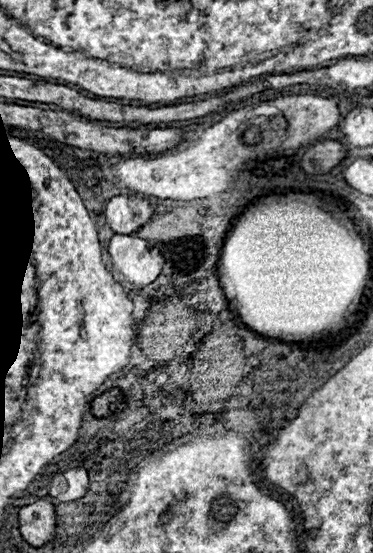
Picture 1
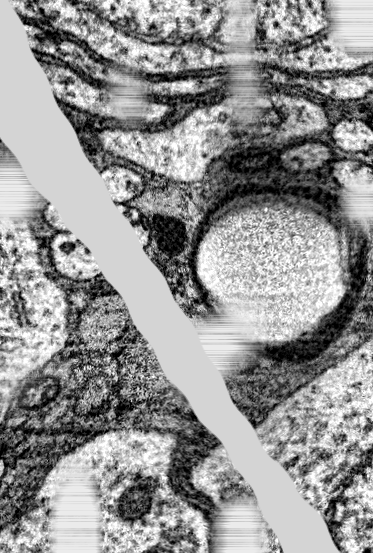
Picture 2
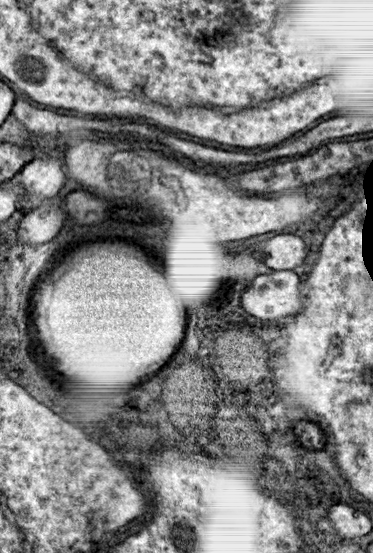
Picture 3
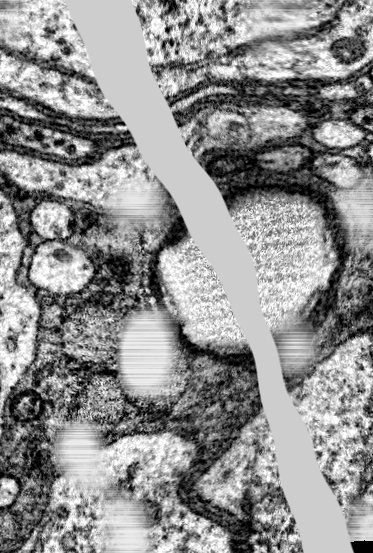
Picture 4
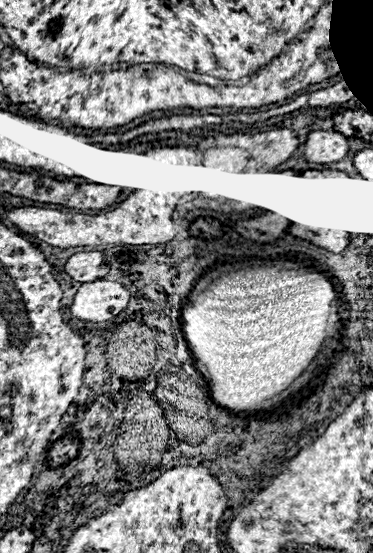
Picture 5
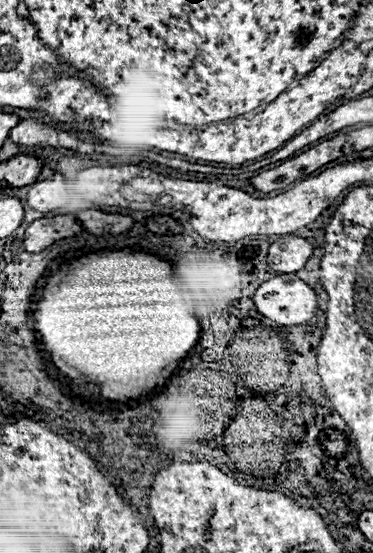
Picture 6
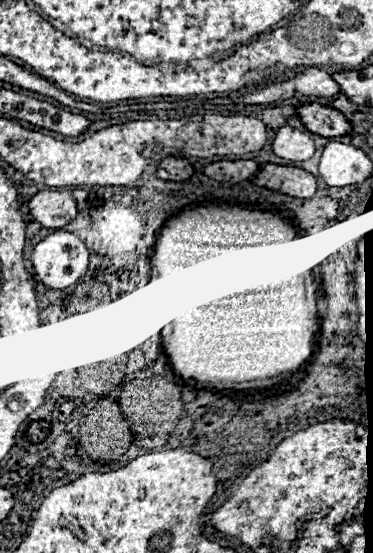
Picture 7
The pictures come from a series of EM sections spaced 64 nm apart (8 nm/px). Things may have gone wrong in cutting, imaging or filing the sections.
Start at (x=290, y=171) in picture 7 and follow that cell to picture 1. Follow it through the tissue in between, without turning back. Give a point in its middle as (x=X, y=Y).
(x=371, y=179)

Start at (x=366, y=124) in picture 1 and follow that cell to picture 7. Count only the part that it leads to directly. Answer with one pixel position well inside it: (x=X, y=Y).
(x=292, y=144)

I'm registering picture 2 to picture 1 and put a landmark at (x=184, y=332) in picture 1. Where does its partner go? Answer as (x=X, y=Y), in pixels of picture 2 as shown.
(x=121, y=326)

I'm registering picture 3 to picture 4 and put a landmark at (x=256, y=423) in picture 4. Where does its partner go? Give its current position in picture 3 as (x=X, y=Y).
(x=85, y=446)

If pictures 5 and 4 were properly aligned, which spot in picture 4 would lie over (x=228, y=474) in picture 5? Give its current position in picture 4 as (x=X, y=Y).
(x=211, y=423)

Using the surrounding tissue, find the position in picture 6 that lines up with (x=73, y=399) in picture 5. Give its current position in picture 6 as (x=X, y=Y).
(x=324, y=397)

